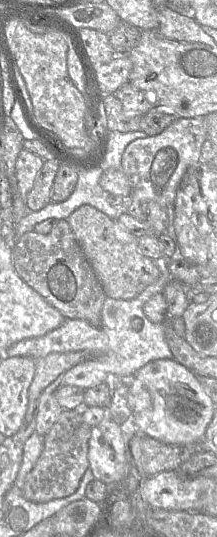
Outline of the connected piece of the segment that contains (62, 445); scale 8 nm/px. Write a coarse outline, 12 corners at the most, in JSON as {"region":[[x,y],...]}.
{"region":[[64,409],[22,486],[45,503],[73,494],[89,468],[91,427]]}

